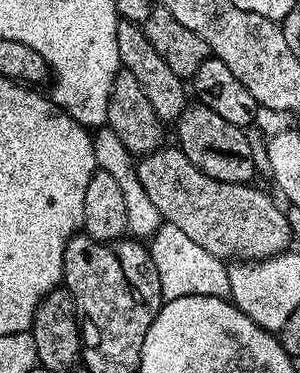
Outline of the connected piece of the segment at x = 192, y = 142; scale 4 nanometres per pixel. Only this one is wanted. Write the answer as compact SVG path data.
M199 104L185 105L174 123L178 148L206 176L219 182L251 183L254 166L252 164L252 146L241 127L222 120L218 112L210 112L210 108Z

